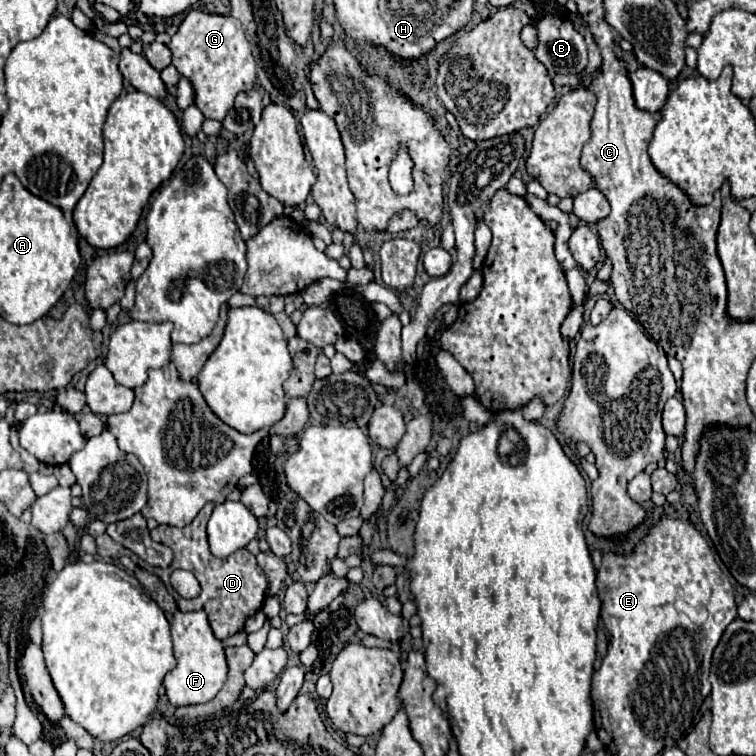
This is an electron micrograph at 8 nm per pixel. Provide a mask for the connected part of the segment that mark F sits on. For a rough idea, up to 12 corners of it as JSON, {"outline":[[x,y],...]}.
{"outline":[[206,612],[172,616],[174,706],[210,702],[228,678]]}

